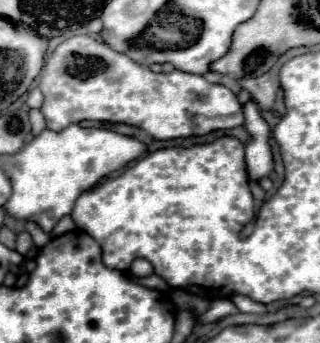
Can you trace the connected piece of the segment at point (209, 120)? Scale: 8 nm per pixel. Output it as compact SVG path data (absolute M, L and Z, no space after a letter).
M78 35L70 37L56 47L56 51L48 57L40 71L40 91L44 93L44 103L40 107L46 117L46 127L50 131L62 131L72 123L80 123L84 119L92 121L108 121L108 123L126 123L156 141L170 139L190 139L208 135L212 131L228 131L244 123L244 113L238 97L224 85L208 83L202 75L186 73L174 69L172 73L152 73L148 67L138 65L128 55L110 49L106 43L90 37Z

